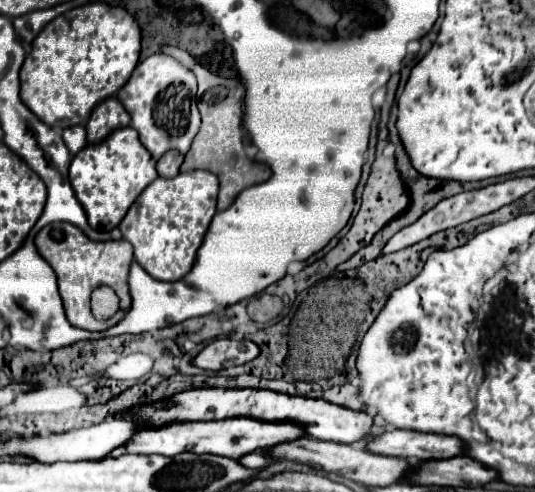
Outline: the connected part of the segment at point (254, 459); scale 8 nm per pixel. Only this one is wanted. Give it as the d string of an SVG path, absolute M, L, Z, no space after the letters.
M249 453L249 455L243 455L243 459L239 459L239 461L243 461L243 465L251 465L251 469L257 469L259 465L269 465L269 463L273 463L271 461L271 457L263 457L263 453Z

